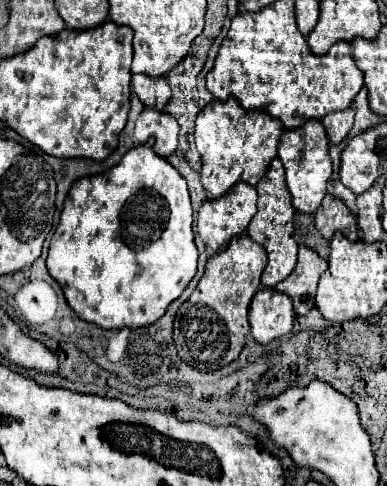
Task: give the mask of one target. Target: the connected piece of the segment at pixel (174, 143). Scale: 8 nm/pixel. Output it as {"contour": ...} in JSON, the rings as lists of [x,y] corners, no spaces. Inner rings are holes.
{"contour":[[[144,108],[136,120],[134,138],[138,142],[148,142],[148,138],[154,138],[154,152],[168,158],[178,148],[178,122],[166,112]]]}

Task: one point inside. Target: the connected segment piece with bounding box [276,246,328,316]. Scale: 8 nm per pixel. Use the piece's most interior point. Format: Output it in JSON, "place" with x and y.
{"place":[301,285]}

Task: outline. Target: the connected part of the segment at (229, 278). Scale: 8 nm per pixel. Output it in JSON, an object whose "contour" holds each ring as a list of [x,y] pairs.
{"contour":[[[246,234],[234,236],[224,252],[208,258],[204,276],[174,318],[174,344],[186,364],[200,372],[214,372],[240,356],[250,332],[248,308],[260,288],[264,266],[264,248]]]}

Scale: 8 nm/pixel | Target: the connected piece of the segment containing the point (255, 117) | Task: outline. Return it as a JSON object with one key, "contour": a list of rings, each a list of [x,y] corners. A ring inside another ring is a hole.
{"contour":[[[228,98],[226,102],[210,102],[196,118],[196,148],[200,152],[202,158],[202,186],[208,192],[210,198],[220,198],[224,196],[236,182],[244,180],[248,184],[256,184],[264,172],[268,170],[268,164],[272,162],[272,158],[276,158],[276,150],[278,150],[278,140],[282,134],[284,126],[280,124],[280,120],[276,120],[274,116],[268,116],[266,112],[248,112],[244,108],[240,108],[236,98]]]}

